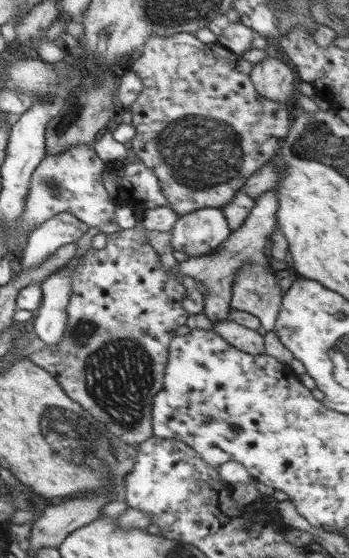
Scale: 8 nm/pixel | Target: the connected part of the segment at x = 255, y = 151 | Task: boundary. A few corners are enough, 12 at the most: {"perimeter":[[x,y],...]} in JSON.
{"perimeter":[[191,32],[130,64],[131,150],[180,217],[275,157],[287,105]]}

